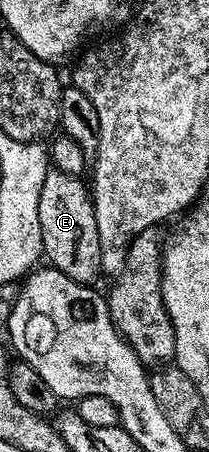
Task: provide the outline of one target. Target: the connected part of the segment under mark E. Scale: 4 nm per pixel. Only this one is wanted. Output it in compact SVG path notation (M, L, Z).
M51 168L45 176L45 184L41 184L41 204L37 208L37 216L41 216L41 240L43 241L43 258L55 269L60 270L69 280L84 284L94 283L95 277L100 277L101 240L97 236L97 216L91 203L91 192L88 183L83 178L68 176L67 173Z

